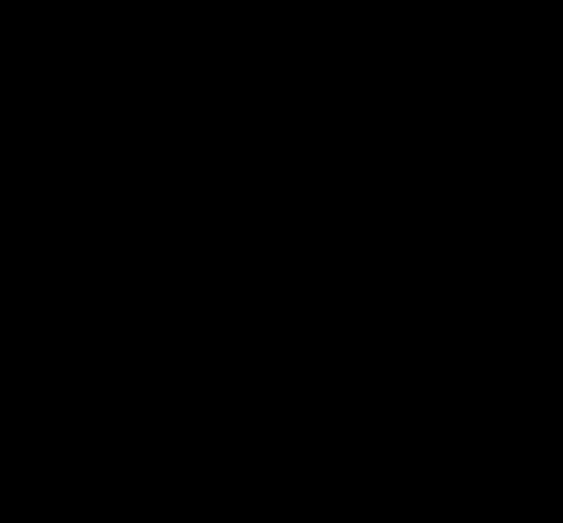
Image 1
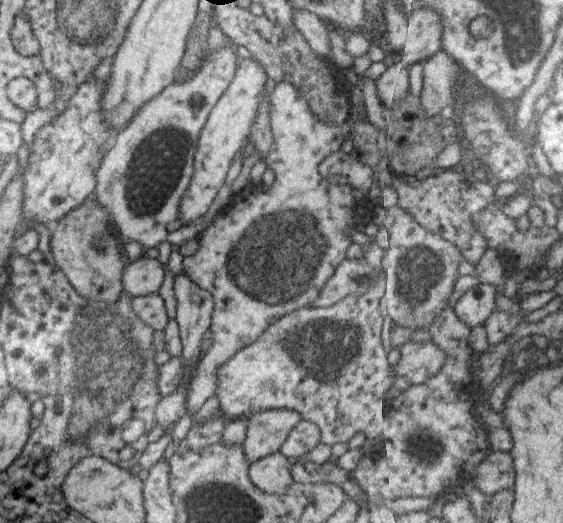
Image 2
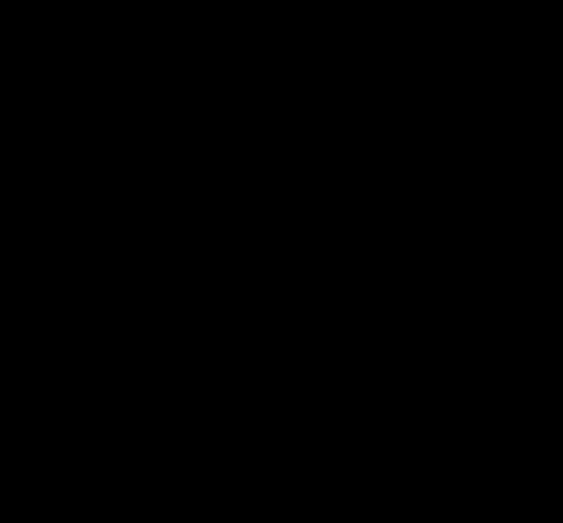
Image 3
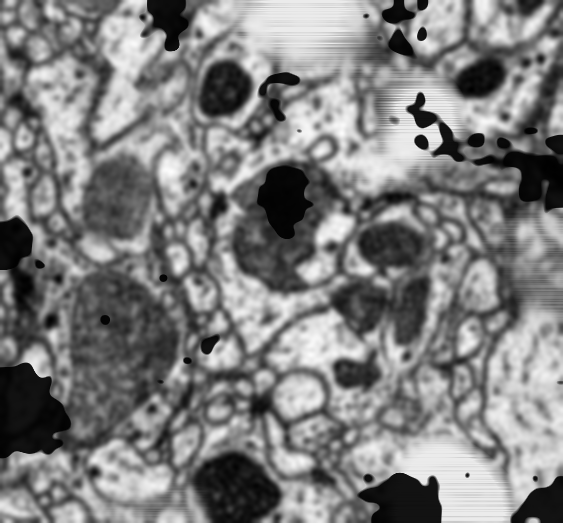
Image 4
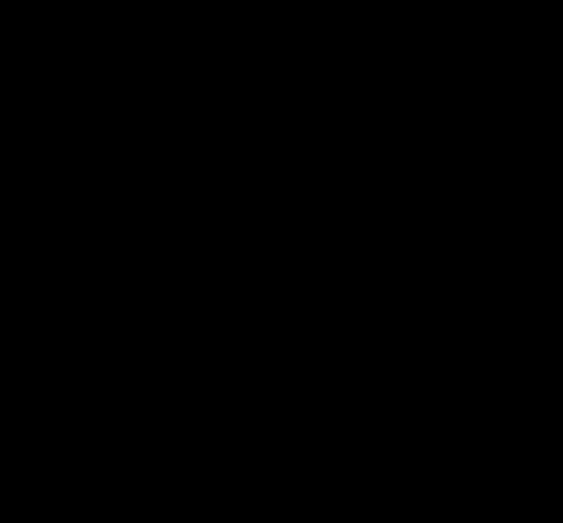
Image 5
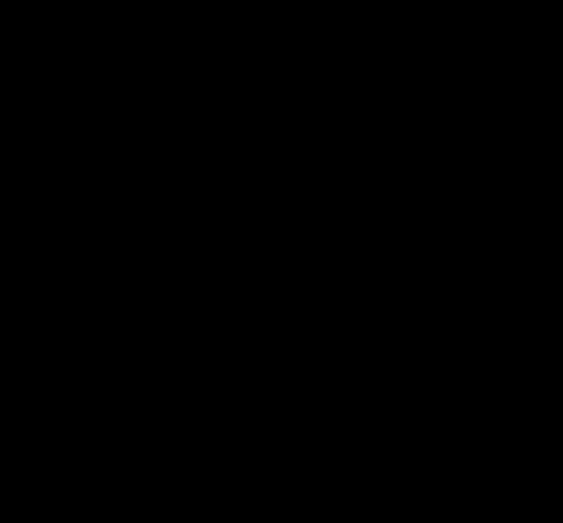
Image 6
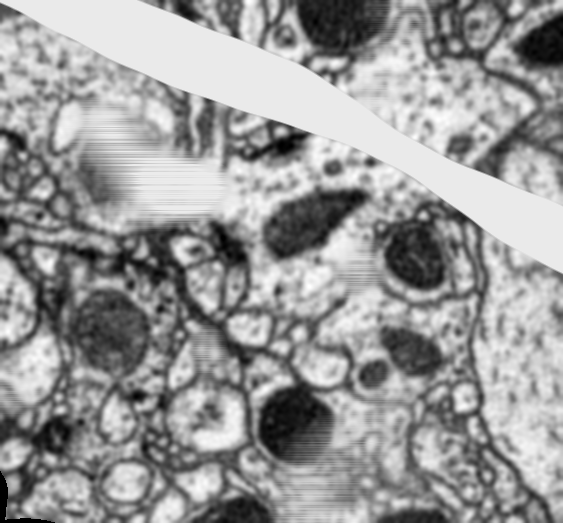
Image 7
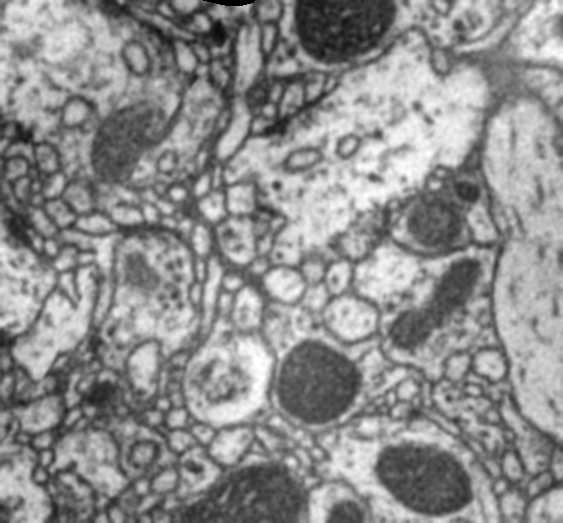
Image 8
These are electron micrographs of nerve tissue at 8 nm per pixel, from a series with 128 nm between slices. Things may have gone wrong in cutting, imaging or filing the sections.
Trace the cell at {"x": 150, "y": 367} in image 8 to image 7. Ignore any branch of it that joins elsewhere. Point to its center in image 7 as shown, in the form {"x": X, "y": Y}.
{"x": 118, "y": 422}

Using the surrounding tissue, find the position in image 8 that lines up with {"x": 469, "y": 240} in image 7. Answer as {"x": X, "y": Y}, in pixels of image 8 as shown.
{"x": 489, "y": 202}

